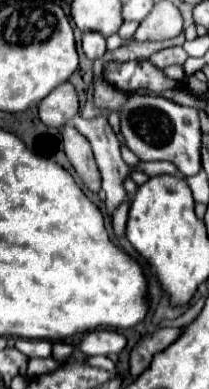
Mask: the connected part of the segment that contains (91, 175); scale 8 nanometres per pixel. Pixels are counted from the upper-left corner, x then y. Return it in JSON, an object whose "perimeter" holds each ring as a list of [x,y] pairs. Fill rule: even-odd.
{"perimeter":[[[63,126],[63,142],[65,142],[65,154],[69,162],[73,164],[75,172],[83,180],[83,184],[97,194],[101,190],[101,174],[95,164],[95,158],[91,154],[89,142],[75,130],[75,126]]]}

